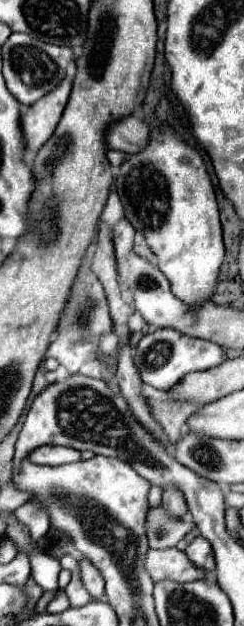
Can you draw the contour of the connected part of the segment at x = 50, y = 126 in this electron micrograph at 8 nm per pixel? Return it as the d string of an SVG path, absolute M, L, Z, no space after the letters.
M72 68L66 74L64 82L56 86L56 90L48 92L40 102L24 108L22 112L22 130L26 138L28 150L38 150L46 144L46 140L52 136L52 132L58 126L58 120L66 108L68 96L72 90Z

